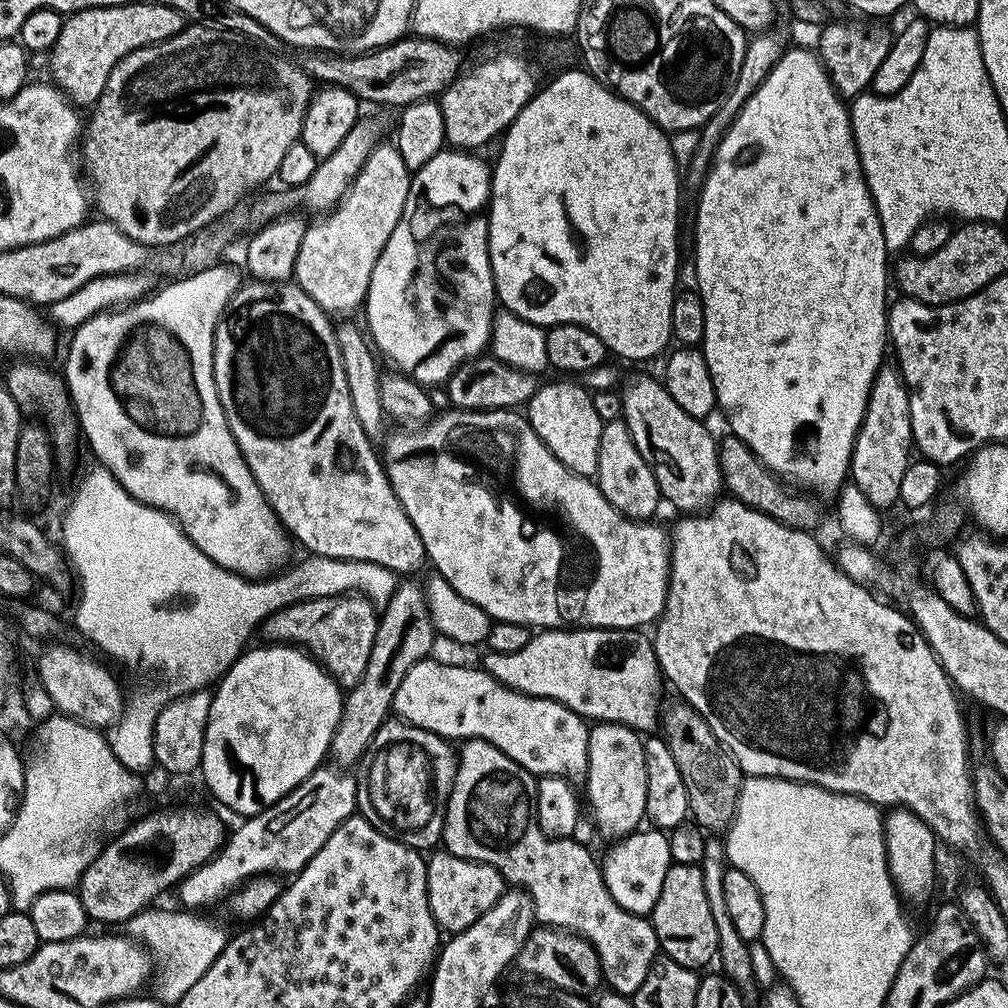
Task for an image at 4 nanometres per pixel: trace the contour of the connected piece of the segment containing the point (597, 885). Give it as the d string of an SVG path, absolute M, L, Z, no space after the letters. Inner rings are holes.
M465 739L458 752L458 763L456 766L456 784L452 787L452 792L448 796L448 809L446 810L446 818L444 819L444 834L442 837L443 847L458 858L466 858L473 860L479 864L492 866L494 870L498 870L498 874L502 874L502 878L509 885L515 886L517 889L527 892L528 897L532 900L532 906L536 910L536 920L541 925L550 928L563 928L566 932L574 932L581 936L584 940L589 940L594 946L594 950L600 959L600 971L603 979L610 983L611 991L618 992L622 996L632 997L638 990L638 986L642 986L646 974L650 970L653 960L657 959L660 952L660 943L656 937L656 931L652 928L651 919L643 916L635 916L630 910L626 910L622 906L618 906L618 902L614 902L614 898L610 894L610 890L604 881L604 873L598 860L588 853L588 848L584 844L579 844L579 839L569 838L566 840L552 840L549 838L536 820L536 785L537 777L532 775L513 758L507 757L502 750L495 748L494 745L488 744L482 739Z

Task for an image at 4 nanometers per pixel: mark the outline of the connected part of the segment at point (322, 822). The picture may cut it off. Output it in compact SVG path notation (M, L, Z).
M321 766L302 781L294 791L282 797L271 808L257 816L239 821L236 829L227 833L219 852L189 873L178 885L185 909L202 910L207 904L227 897L242 884L257 876L288 872L295 874L325 845L326 838L342 821L355 813L360 786L350 774L340 776L333 767Z

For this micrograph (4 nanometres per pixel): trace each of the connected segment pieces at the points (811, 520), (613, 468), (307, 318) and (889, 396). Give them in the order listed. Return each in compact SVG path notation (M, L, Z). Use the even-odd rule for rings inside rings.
M725 434L724 437L721 435L718 440L718 462L724 488L731 499L741 500L746 506L782 522L788 528L815 529L815 524L820 520L820 508L811 500L813 497L793 490L787 483L778 482L774 473L754 455L746 442L731 434Z
M622 418L605 423L602 430L602 442L598 442L598 470L594 482L600 488L600 493L614 506L621 516L637 522L648 522L662 505L660 487L646 466L646 458L638 454L638 446L634 446L634 438L630 438L630 430Z
M253 279L251 283L241 283L240 289L232 295L232 300L228 303L226 315L216 325L216 338L212 341L212 373L230 434L238 450L244 455L244 462L256 479L262 494L268 499L268 505L276 511L276 517L280 519L289 537L295 543L297 540L302 547L309 548L307 551L311 555L335 560L365 560L378 566L386 566L397 574L416 574L412 572L418 571L426 564L422 538L418 530L414 530L414 522L410 522L404 507L398 502L392 483L388 481L385 465L372 450L373 441L369 440L355 417L354 403L351 402L350 386L347 385L346 370L343 369L343 358L336 342L334 324L328 321L331 320L329 313L320 309L314 298L310 298L310 294L306 294L295 282Z
M881 367L872 377L872 389L868 391L864 417L856 432L850 469L851 483L856 484L862 494L866 494L876 509L886 510L892 503L895 505L899 501L898 490L913 452L910 402L904 379L895 367Z

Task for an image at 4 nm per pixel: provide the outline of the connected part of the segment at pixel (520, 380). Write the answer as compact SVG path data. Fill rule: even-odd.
M481 354L475 360L459 364L446 381L448 400L453 409L461 412L503 412L527 405L538 387L538 376L534 372L523 372L503 364L491 354Z

